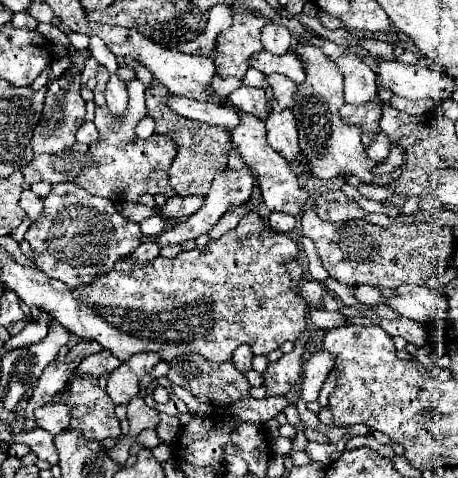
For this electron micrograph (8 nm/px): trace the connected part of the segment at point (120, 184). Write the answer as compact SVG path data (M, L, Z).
M99 65L96 74L96 86L93 89L96 105L95 123L99 138L91 144L76 142L68 150L60 154L44 154L34 158L28 166L22 168L24 180L28 184L48 180L50 184L58 182L74 182L88 190L94 196L108 198L112 202L138 202L142 194L164 194L166 198L172 198L174 192L168 184L168 168L176 156L176 146L168 136L152 134L148 140L142 140L136 136L134 128L147 113L145 104L146 87L142 82L134 79L128 86L129 104L123 116L114 116L105 101L105 89L110 74L108 70Z

